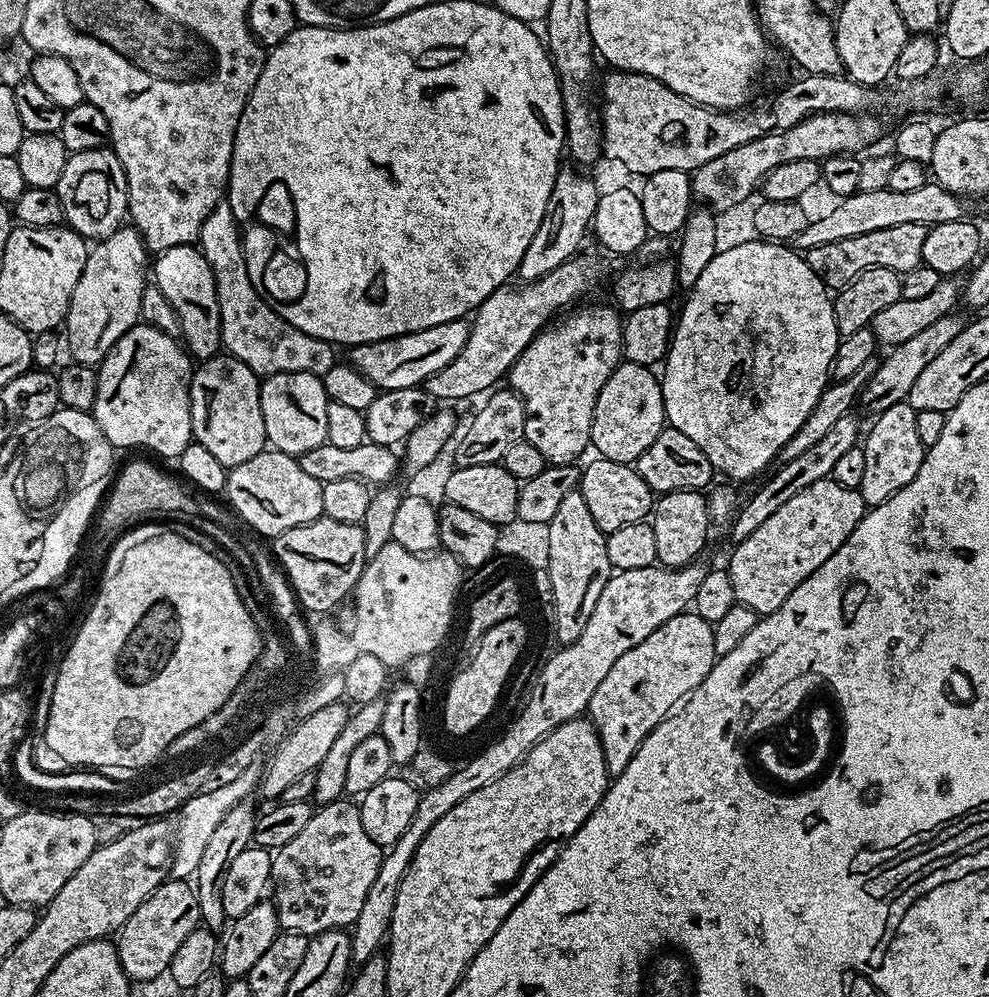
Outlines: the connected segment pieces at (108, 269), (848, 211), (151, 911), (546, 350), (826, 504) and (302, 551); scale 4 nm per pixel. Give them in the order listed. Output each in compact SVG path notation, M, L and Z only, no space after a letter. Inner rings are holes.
M121 226L114 234L105 240L91 245L82 278L78 278L78 286L74 286L74 294L70 298L68 307L68 340L66 336L66 352L78 364L99 365L106 354L140 320L140 310L144 307L144 285L146 275L150 272L150 253L144 246L144 240L139 232L131 226Z
M925 182L918 186L918 190L890 190L886 187L880 190L856 191L840 199L834 214L808 222L806 230L796 236L794 244L797 249L807 250L814 246L826 246L826 242L842 242L842 238L858 238L858 234L870 234L870 230L903 226L905 222L933 228L935 224L961 219L965 215L964 204L961 197L935 182Z
M168 878L159 884L130 914L119 930L115 941L116 953L129 981L156 980L167 973L178 946L195 928L201 927L198 894L195 887L184 878Z
M608 304L577 307L572 310L577 312L569 311L549 323L508 371L507 387L522 398L528 415L524 439L542 450L549 465L576 464L579 456L589 451L598 394L602 394L606 378L624 360L624 320Z
M831 478L814 482L794 494L794 498L770 515L758 530L732 548L726 571L734 586L737 604L750 606L750 610L758 614L778 610L794 589L850 538L865 511L859 488L847 488Z
M325 515L309 524L286 530L271 541L270 547L277 564L288 575L301 609L308 614L331 613L332 607L335 609L344 602L339 600L344 600L347 596L349 599L350 593L360 581L366 563L366 534L363 523L338 522Z

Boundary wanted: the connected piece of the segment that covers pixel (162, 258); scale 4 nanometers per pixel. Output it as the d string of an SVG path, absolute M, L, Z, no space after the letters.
M191 244L174 246L159 253L154 260L154 282L178 314L180 336L187 351L197 361L211 360L222 348L222 314L218 310L214 270L210 270L210 262L206 262L204 253Z

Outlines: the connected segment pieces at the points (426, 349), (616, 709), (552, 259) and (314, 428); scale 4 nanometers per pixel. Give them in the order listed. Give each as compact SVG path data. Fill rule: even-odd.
M467 319L451 320L438 326L430 326L426 330L411 332L405 336L391 336L385 340L375 340L365 344L351 345L350 363L357 368L377 389L389 392L403 388L415 388L423 385L430 374L438 374L442 366L450 366L454 358L466 346L466 338L470 324Z
M685 610L670 618L670 622L658 626L650 638L638 642L634 650L626 650L626 654L610 666L610 674L606 674L598 690L594 690L594 698L590 698L587 710L602 742L609 777L620 776L622 770L626 770L630 758L634 758L650 730L688 699L706 674L710 674L717 659L712 624L696 611Z
M561 167L560 173L555 176L554 188L546 204L542 223L538 226L538 231L527 246L523 260L517 268L517 275L521 281L544 277L562 262L572 259L579 253L579 246L584 236L587 237L589 233L594 211L597 210L600 188L592 179L575 172L578 171L575 167L572 168Z
M309 372L265 376L260 386L260 401L268 444L275 451L298 458L306 454L306 450L314 450L314 446L322 446L327 441L326 406L329 398L321 377Z

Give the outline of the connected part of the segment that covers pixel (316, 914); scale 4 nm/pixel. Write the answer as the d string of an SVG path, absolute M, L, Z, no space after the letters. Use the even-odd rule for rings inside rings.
M341 798L317 807L306 826L290 842L277 849L272 857L271 883L274 892L276 888L274 903L281 929L309 938L347 929L358 918L358 910L362 910L362 902L378 874L381 859L381 845L366 834L362 827L362 814L351 799Z

